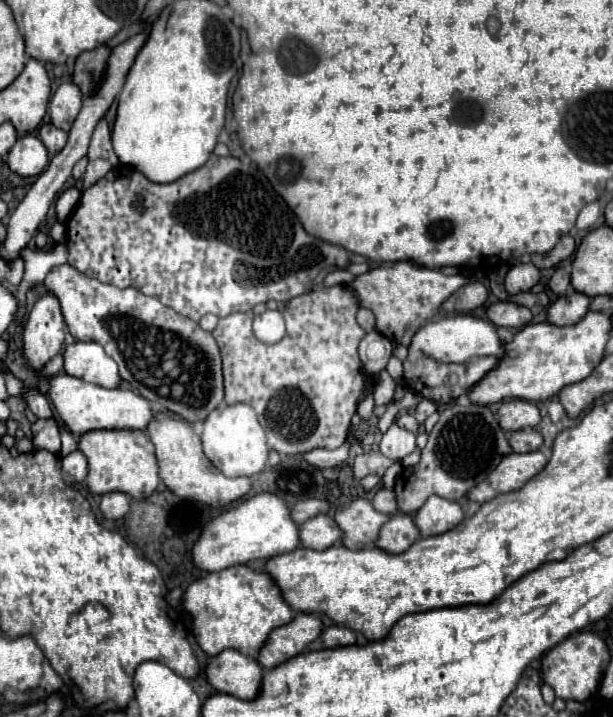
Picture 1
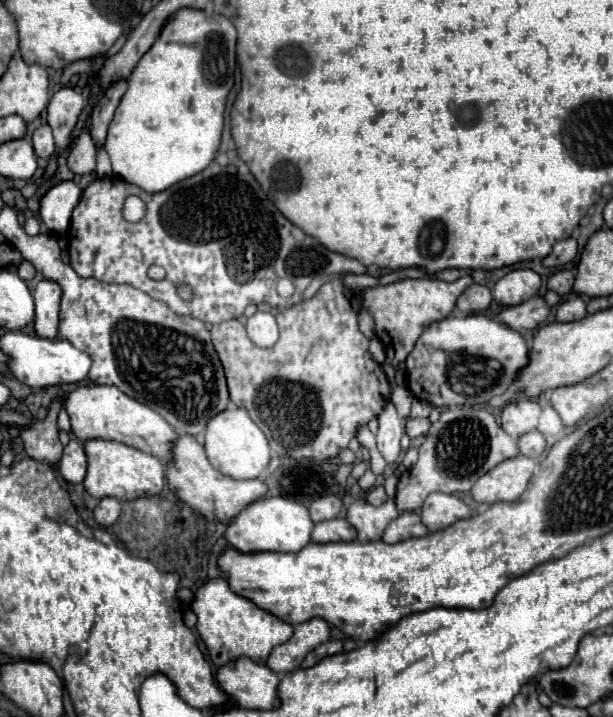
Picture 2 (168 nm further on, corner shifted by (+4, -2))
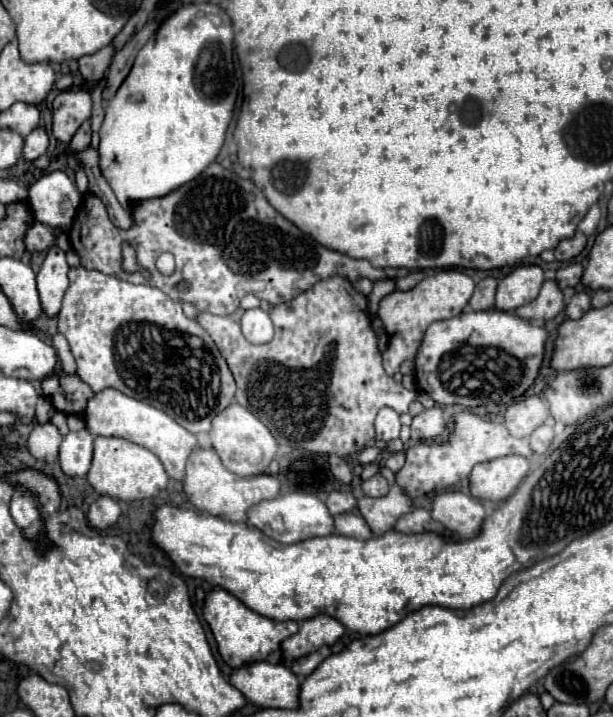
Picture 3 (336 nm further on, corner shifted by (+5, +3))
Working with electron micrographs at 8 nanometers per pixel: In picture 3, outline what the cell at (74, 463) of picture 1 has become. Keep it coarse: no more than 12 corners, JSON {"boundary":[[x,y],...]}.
{"boundary":[[87,429],[63,437],[59,465],[69,477],[91,467],[93,435]]}

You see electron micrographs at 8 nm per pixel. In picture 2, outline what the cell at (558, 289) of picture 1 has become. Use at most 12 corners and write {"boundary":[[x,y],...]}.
{"boundary":[[570,270],[548,278],[548,290],[568,296],[574,286]]}

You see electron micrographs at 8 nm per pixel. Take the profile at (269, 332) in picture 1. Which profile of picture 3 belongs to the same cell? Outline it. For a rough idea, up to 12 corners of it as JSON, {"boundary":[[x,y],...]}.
{"boundary":[[249,309],[241,329],[251,343],[269,343],[273,323],[267,311]]}

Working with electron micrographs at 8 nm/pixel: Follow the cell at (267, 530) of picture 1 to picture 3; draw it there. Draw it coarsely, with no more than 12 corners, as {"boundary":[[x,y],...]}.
{"boundary":[[307,493],[265,499],[247,525],[279,543],[333,533],[325,503]]}

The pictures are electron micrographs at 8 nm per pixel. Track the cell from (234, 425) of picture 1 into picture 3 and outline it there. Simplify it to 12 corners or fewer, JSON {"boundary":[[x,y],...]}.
{"boundary":[[239,403],[211,423],[211,445],[237,475],[265,473],[277,441]]}

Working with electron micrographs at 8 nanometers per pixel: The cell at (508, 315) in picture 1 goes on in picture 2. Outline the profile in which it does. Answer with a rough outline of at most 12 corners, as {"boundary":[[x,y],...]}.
{"boundary":[[542,296],[504,308],[498,318],[512,330],[536,330],[548,318]]}

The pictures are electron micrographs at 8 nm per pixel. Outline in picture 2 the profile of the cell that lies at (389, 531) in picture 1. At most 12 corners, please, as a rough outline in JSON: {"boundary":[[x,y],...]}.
{"boundary":[[402,512],[388,524],[382,540],[396,544],[426,536],[416,512]]}

